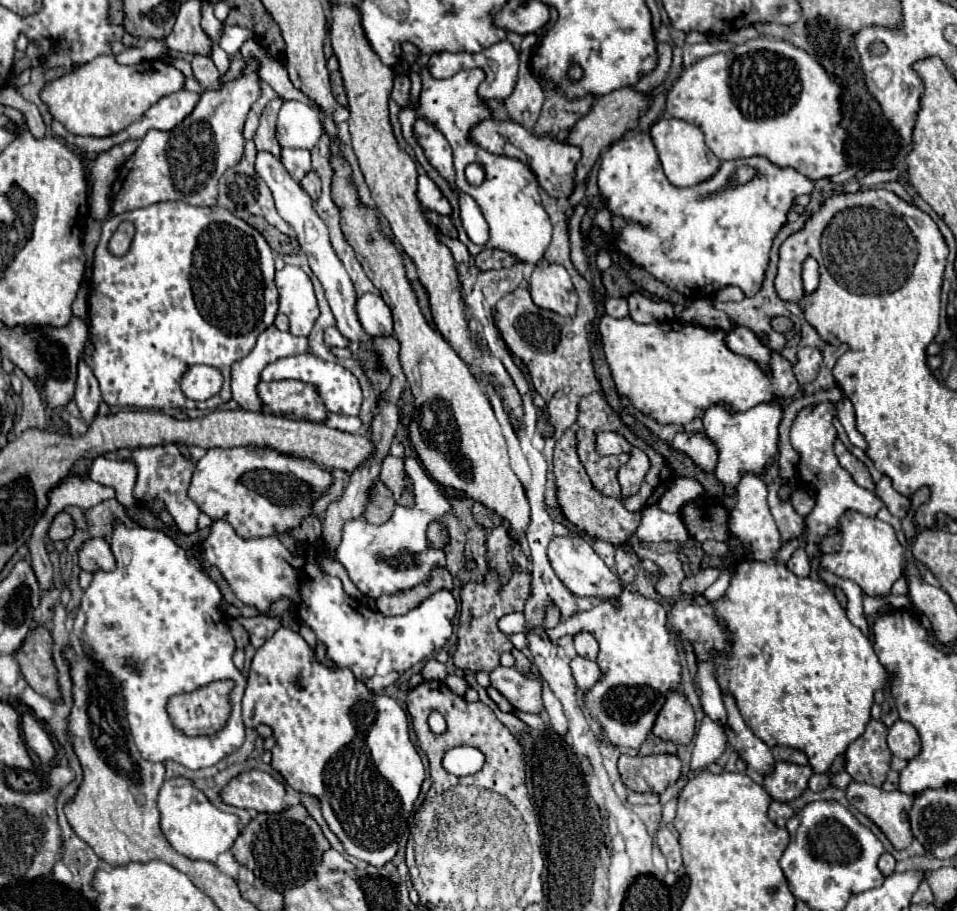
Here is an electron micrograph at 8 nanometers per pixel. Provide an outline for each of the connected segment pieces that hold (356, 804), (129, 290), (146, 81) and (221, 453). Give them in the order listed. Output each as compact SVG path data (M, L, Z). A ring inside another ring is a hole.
M280 627L270 639L266 639L266 643L256 651L256 655L252 659L250 673L248 673L248 687L246 687L246 693L244 693L244 699L242 699L242 713L244 713L244 725L246 727L268 725L272 729L274 739L276 739L276 747L272 749L272 763L270 765L284 777L284 781L292 789L296 789L304 795L314 795L314 797L320 799L322 815L324 815L330 831L342 841L348 855L352 855L356 859L362 859L368 865L376 865L376 867L382 867L384 863L392 861L392 857L396 855L396 849L398 849L398 839L408 825L412 805L414 805L414 801L420 793L422 781L424 781L424 765L422 765L420 755L418 755L418 751L412 745L410 735L408 735L408 717L406 717L404 709L398 705L396 699L386 697L386 695L376 695L360 679L356 679L354 673L346 667L326 667L326 665L322 665L316 657L316 651L302 639L300 633L296 633L292 629L286 629L286 627Z
M166 201L114 215L102 223L88 291L88 319L94 343L94 355L88 359L88 365L100 383L102 401L110 407L214 409L230 401L232 363L254 349L256 339L274 323L276 313L278 291L274 283L274 253L256 229L228 209L192 207L182 201ZM122 221L132 221L136 235L130 251L116 257L108 251L108 239ZM196 363L216 367L224 375L222 391L202 403L188 399L180 391L182 373Z
M100 55L94 61L88 61L74 71L68 71L40 91L42 101L48 105L48 111L56 121L66 125L66 131L72 135L90 135L90 137L108 137L126 129L132 121L142 117L146 107L154 105L160 97L180 91L184 87L184 75L172 65L158 61L154 69L138 65L118 65L112 55Z
M270 447L208 449L194 469L188 497L210 519L224 519L240 537L258 539L298 527L312 513L314 501L326 495L332 481L332 473L316 461L286 455Z

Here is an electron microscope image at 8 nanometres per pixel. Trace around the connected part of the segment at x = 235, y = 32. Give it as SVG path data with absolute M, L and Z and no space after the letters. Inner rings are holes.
M224 25L224 37L222 37L222 47L226 47L226 53L232 57L246 39L252 39L254 35L248 29L242 27L232 27L232 25Z

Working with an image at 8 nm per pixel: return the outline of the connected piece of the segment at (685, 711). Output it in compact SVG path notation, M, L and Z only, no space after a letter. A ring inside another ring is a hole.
M670 689L662 709L658 711L652 733L676 745L688 745L694 739L694 725L694 709L686 695L678 689Z

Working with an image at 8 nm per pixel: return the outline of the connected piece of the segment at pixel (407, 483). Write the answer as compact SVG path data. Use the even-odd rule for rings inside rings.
M386 455L380 463L380 481L394 493L394 499L400 507L414 505L414 485L404 469L404 459Z

